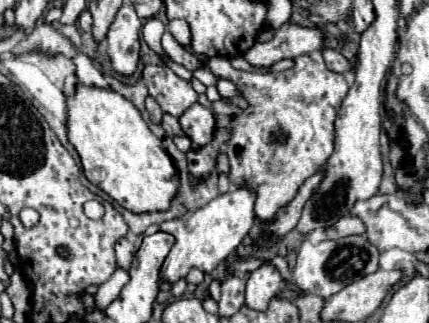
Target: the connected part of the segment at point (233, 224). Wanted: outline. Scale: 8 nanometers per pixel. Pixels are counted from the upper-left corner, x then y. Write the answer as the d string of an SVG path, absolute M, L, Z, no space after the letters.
M232 187L228 193L218 195L216 199L212 199L212 203L192 211L190 215L164 221L160 229L172 233L176 237L176 243L162 265L162 279L174 283L180 277L186 277L186 273L192 267L210 273L220 263L224 263L236 251L236 247L248 237L250 229L258 221L254 213L254 201L256 201L256 193L252 189Z

